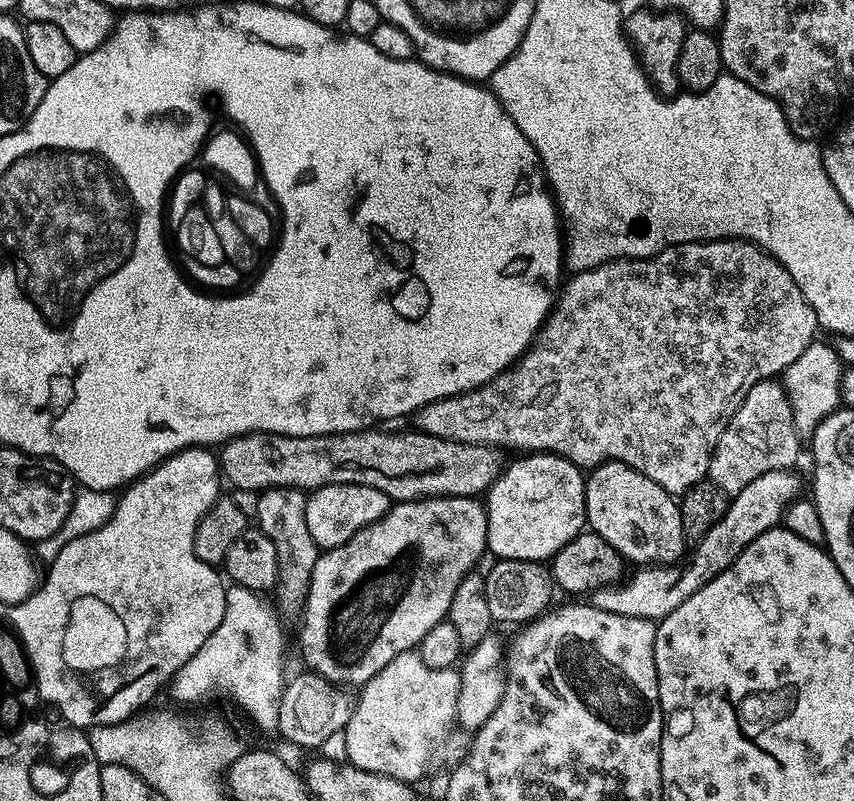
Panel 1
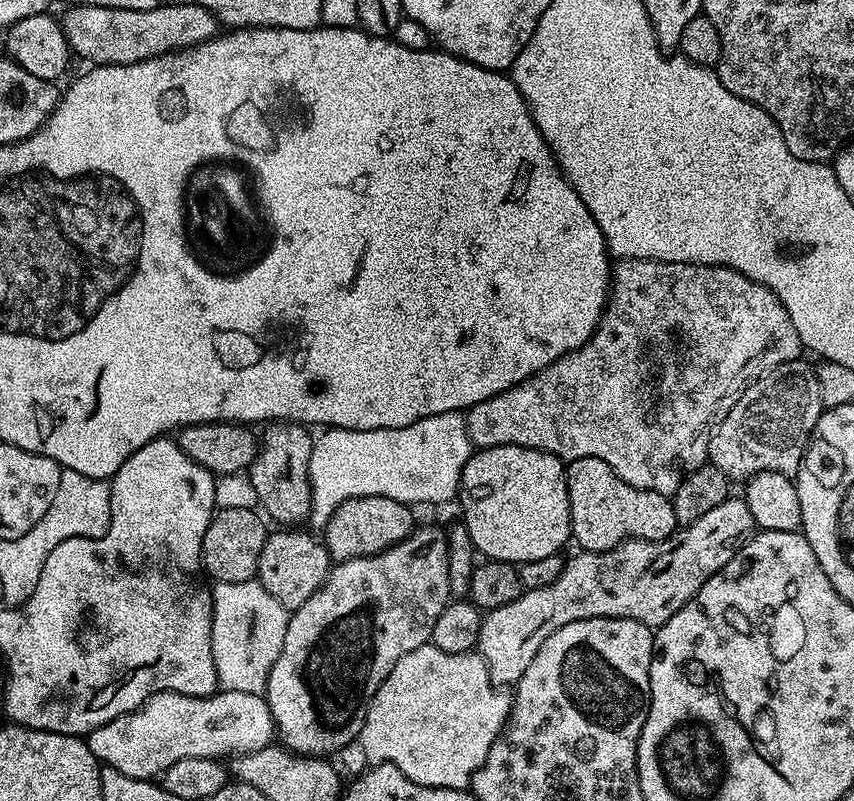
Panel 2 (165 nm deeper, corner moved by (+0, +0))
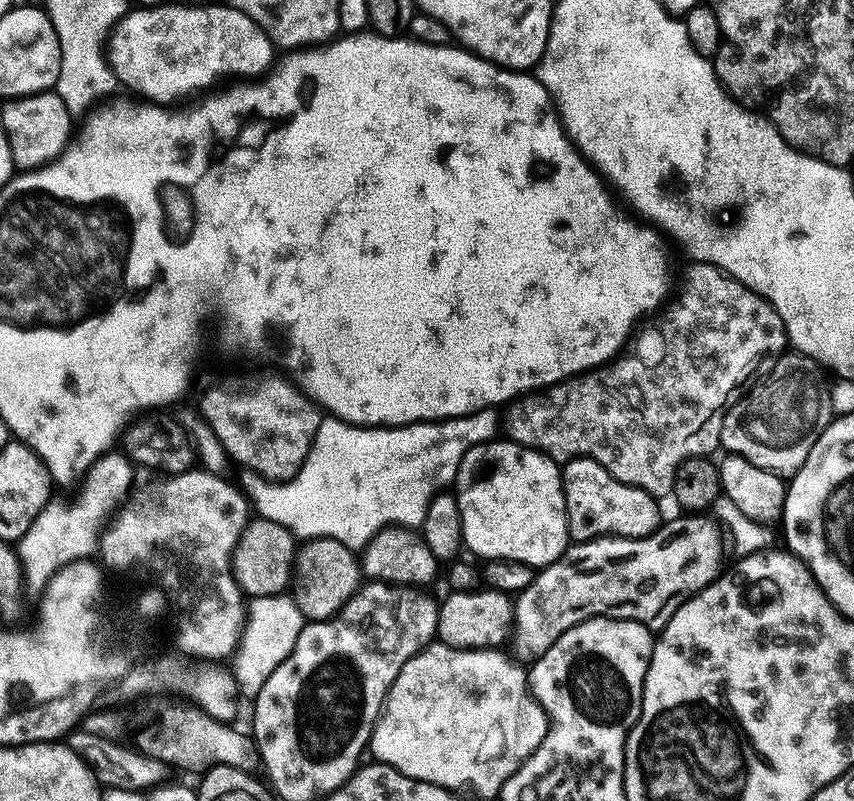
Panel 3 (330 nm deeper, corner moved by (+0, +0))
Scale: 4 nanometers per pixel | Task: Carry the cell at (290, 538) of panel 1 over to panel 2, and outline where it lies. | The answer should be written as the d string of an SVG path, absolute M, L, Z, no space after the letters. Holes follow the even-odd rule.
M272 422L264 430L262 447L257 451L250 469L259 507L280 523L277 525L299 525L296 524L299 520L307 521L312 514L312 487L308 481L308 463L314 443L313 433L308 433L311 431L305 425L291 422Z

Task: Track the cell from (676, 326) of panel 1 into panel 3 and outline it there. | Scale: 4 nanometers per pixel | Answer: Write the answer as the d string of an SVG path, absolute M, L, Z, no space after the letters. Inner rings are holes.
M696 262L691 266L693 268L689 270L684 278L684 289L681 290L676 304L669 308L668 313L664 316L664 321L657 328L644 328L641 332L639 329L635 333L634 339L627 349L627 352L629 351L628 357L626 357L626 352L623 358L617 358L611 361L603 369L586 372L583 376L571 377L563 380L560 384L552 384L548 388L541 388L538 392L533 392L523 398L517 399L507 409L507 411L509 410L508 416L506 412L506 430L511 436L511 439L527 448L544 452L551 460L557 462L567 462L577 458L598 462L598 466L606 469L618 482L626 482L630 486L646 490L651 496L657 498L663 498L664 495L667 497L671 493L672 487L674 486L676 467L683 460L688 460L691 456L711 457L713 455L712 451L717 451L720 448L720 431L722 430L722 422L726 418L728 411L740 401L740 397L757 380L764 378L765 374L776 365L777 360L781 356L785 355L789 343L782 318L778 318L775 310L754 290L750 290L742 282L738 282L732 276L726 275L712 264Z

